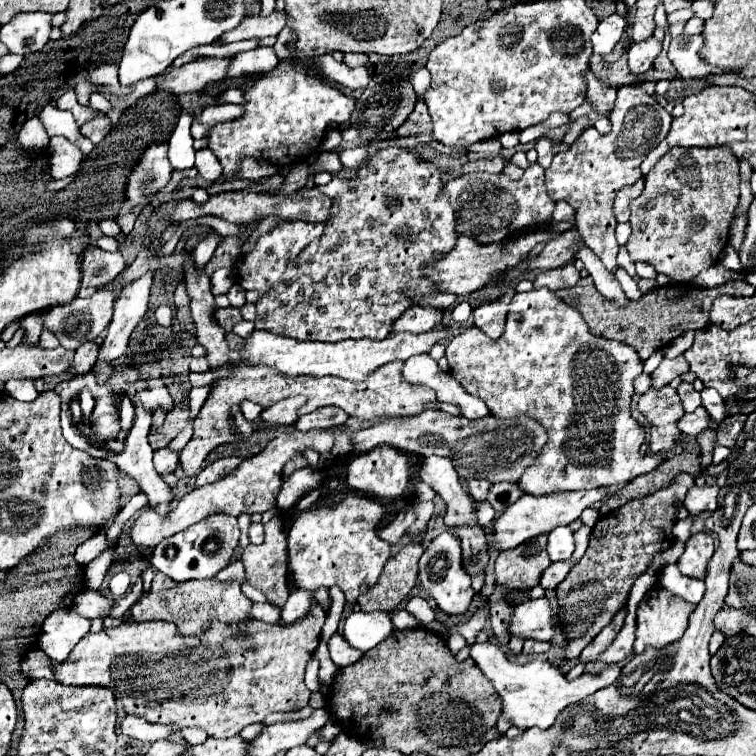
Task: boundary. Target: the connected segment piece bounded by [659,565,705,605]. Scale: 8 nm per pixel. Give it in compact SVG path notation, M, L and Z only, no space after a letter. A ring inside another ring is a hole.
M677 565L665 567L663 575L659 577L659 585L665 587L673 597L679 597L679 599L683 599L687 603L693 603L693 605L697 605L701 601L703 591L705 591L703 581L681 575Z

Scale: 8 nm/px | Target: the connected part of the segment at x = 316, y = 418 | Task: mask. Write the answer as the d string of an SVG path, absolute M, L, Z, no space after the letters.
M321 407L315 409L309 415L299 417L295 427L299 431L311 431L311 429L329 429L335 425L343 425L347 421L347 413L339 407Z

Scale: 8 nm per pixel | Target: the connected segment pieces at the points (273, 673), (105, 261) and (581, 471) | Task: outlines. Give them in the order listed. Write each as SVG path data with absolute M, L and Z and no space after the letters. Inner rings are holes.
M313 603L313 607L309 609L309 613L293 623L293 625L269 625L257 619L251 619L251 623L213 623L211 627L207 627L207 631L201 637L183 637L175 631L173 623L165 623L165 621L145 621L145 623L135 623L135 621L127 621L125 625L117 625L111 629L103 629L99 633L87 633L77 645L75 649L69 653L69 657L63 663L55 663L51 661L51 669L53 675L59 683L63 685L103 685L103 687L111 687L115 691L115 695L121 695L121 703L125 713L135 715L135 717L145 717L151 723L165 723L165 725L179 725L179 727L195 727L195 729L203 729L207 733L207 737L215 737L215 739L227 739L231 735L237 735L243 727L247 727L249 723L257 723L263 721L269 713L273 711L297 711L303 709L309 703L307 697L307 687L303 681L303 673L305 673L305 665L307 661L313 657L315 647L319 645L321 639L321 627L325 623L325 613L323 609ZM181 667L193 667L195 673L179 673Z
M87 247L87 251L83 253L83 263L81 263L83 279L81 279L79 297L81 299L91 297L99 287L113 281L123 269L125 269L125 259L121 251L107 253L99 247Z
M543 287L543 289L533 289L529 293L517 293L509 305L509 315L507 315L507 325L505 325L505 333L499 337L499 339L491 339L487 337L479 327L467 327L463 329L459 335L453 335L451 341L447 343L447 355L449 359L449 373L463 385L463 389L479 399L485 401L485 405L489 407L491 415L497 417L497 419L509 419L509 417L519 417L519 415L527 415L535 421L539 421L545 429L547 429L547 445L541 449L541 453L535 457L535 463L531 467L525 469L525 473L521 475L519 481L515 481L515 485L519 489L523 489L523 493L529 493L529 495L551 495L551 493L563 493L563 491L573 491L573 489L597 489L597 487L609 487L609 485L623 485L625 481L631 481L633 477L639 477L641 473L647 473L651 469L655 469L657 465L660 465L665 459L658 454L639 452L639 447L645 439L645 433L643 433L643 427L631 419L631 411L629 411L629 405L631 405L631 397L633 397L633 381L635 377L639 377L643 373L643 361L639 359L637 351L633 351L633 347L629 345L623 345L621 341L611 341L611 339L605 339L605 337L597 337L589 331L583 315L567 305L563 299L559 299L551 289Z

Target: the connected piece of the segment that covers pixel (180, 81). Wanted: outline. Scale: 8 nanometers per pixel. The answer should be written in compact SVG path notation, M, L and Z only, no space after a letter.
M199 59L185 63L181 67L169 67L163 75L159 73L157 89L169 91L175 95L199 93L207 83L219 81L225 77L229 59Z

